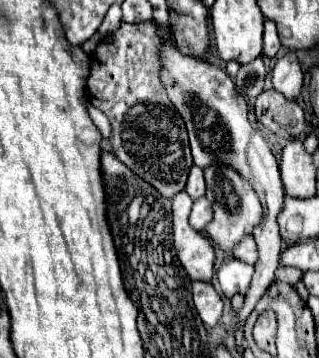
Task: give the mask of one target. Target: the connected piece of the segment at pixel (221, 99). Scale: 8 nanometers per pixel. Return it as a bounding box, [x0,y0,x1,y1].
[157,24,285,324]

